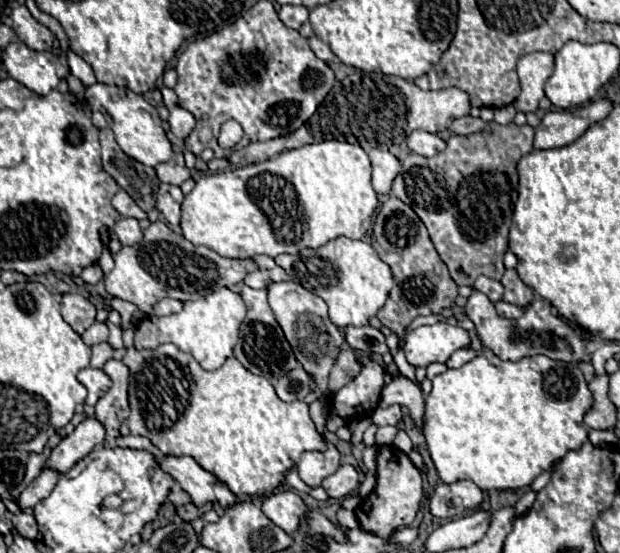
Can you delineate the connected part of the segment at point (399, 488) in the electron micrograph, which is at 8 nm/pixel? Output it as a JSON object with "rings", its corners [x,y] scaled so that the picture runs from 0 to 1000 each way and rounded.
{"rings":[[[615,805],[608,816],[608,877],[595,892],[595,899],[589,899],[585,913],[573,924],[579,953],[608,971],[624,971],[637,957],[660,953],[666,946],[679,902],[682,902],[682,881],[676,848],[637,805]]]}

